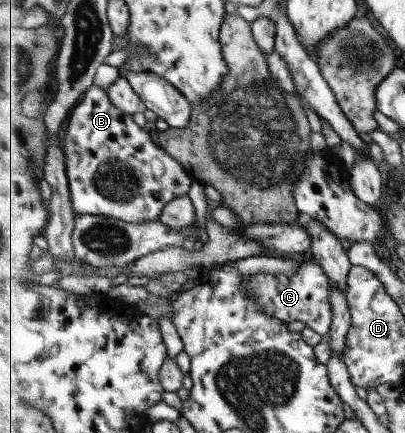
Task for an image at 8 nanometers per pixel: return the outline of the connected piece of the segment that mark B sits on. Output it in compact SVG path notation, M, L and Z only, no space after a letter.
M92 85L69 115L64 137L64 154L71 199L77 214L114 217L128 223L159 221L164 207L190 192L195 181L184 165L158 144L147 129L132 120L132 113L118 108L102 88Z

